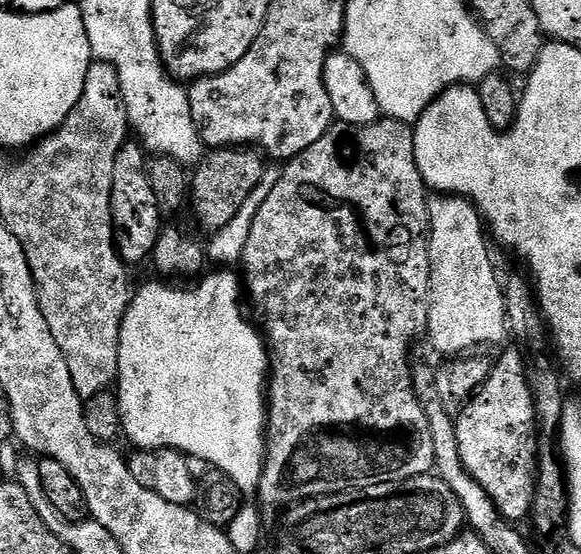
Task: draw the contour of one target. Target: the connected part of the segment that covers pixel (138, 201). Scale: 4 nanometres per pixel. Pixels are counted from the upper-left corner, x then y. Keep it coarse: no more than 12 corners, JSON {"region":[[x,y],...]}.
{"region":[[126,142],[115,158],[113,231],[129,266],[152,257],[163,204],[147,153]]}

